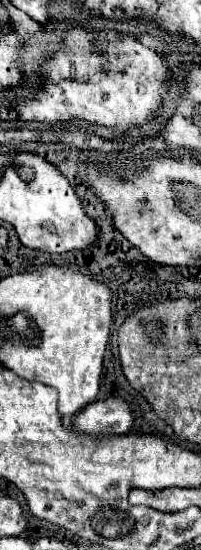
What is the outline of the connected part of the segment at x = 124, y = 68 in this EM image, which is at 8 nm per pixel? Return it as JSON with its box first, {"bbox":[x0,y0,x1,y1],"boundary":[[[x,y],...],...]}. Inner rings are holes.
{"bbox":[30,26,174,134],"boundary":[[[68,26],[66,36],[66,48],[44,64],[50,80],[30,98],[34,102],[34,122],[82,120],[126,134],[142,128],[158,114],[164,94],[174,84],[174,74],[154,50],[118,32],[94,36],[84,28]],[[94,50],[104,52],[104,56]]]}

